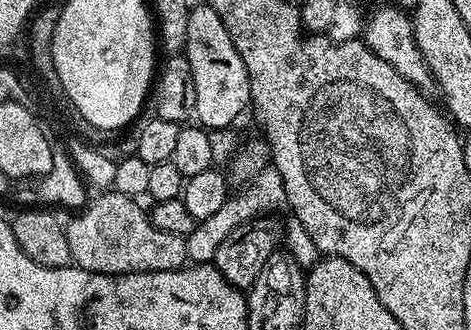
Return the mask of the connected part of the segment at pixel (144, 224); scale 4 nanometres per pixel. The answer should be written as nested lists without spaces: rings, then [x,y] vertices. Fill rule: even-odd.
[[[109,190],[100,196],[93,197],[93,199],[91,199],[89,203],[87,203],[85,207],[81,209],[81,211],[79,211],[77,214],[71,215],[74,217],[71,218],[70,224],[68,220],[68,223],[65,225],[65,230],[66,237],[68,238],[68,250],[72,250],[73,263],[77,265],[77,267],[88,270],[89,272],[103,272],[109,276],[119,276],[125,272],[175,272],[176,269],[183,267],[183,265],[187,263],[185,239],[183,239],[181,236],[177,236],[176,234],[168,234],[164,230],[156,230],[156,226],[152,226],[147,209],[145,207],[141,208],[141,206],[138,204],[141,203],[139,203],[135,197],[125,196],[119,192]]]

